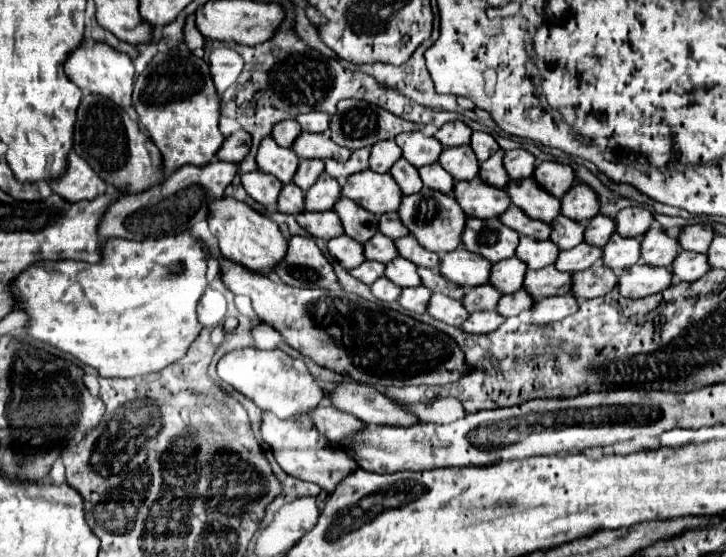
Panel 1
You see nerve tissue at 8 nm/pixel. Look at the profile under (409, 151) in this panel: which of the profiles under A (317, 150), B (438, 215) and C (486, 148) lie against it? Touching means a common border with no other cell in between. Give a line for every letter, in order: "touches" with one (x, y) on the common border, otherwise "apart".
A: apart
B: apart
C: apart

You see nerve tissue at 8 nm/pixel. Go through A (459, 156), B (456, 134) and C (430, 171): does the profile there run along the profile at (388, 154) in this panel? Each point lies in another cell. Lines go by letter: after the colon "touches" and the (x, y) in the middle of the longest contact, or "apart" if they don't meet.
A: apart
B: apart
C: apart

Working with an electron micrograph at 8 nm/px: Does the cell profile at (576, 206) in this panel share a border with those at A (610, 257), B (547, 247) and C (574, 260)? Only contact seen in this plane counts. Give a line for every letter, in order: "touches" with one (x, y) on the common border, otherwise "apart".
A: apart
B: apart
C: apart

